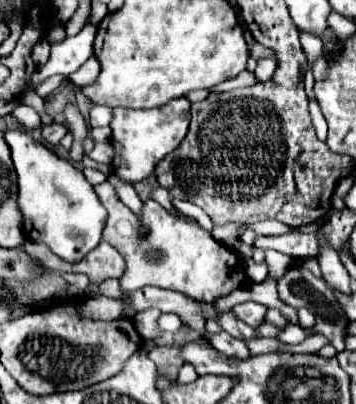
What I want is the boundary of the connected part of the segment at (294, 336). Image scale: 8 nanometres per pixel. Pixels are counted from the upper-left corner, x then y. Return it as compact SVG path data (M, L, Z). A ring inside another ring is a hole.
M291 324L291 326L285 328L285 332L279 334L279 340L285 342L285 344L299 344L299 342L307 340L307 338L313 336L313 334L317 334L317 332L309 332L307 328L303 328L303 326L299 326L299 324Z

